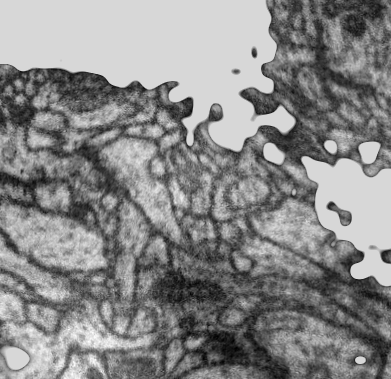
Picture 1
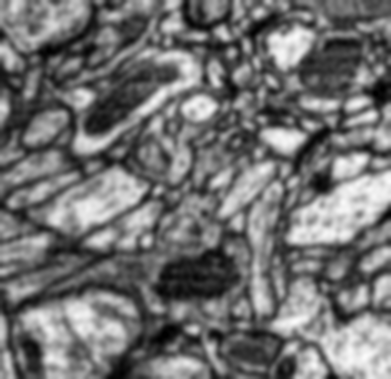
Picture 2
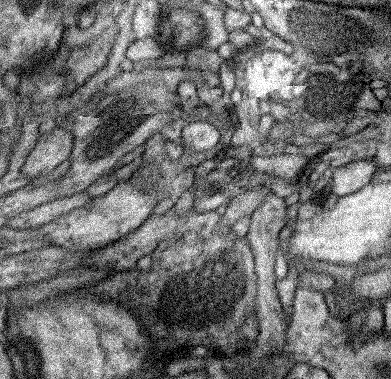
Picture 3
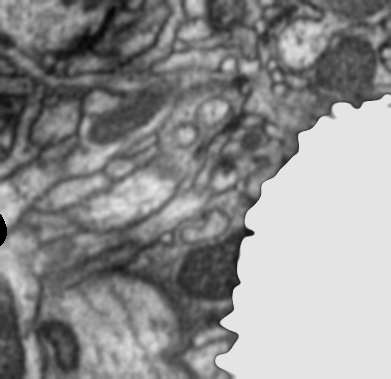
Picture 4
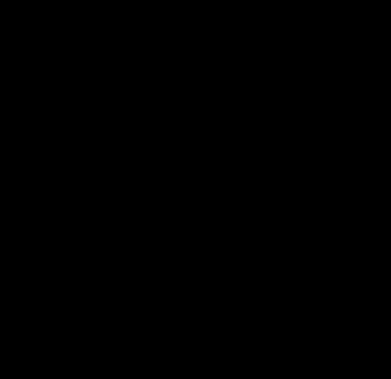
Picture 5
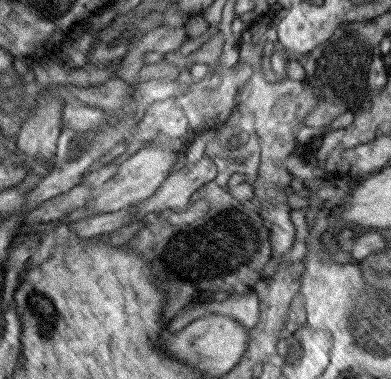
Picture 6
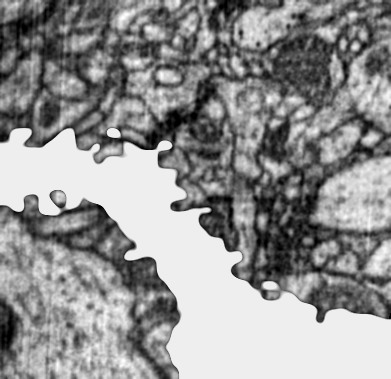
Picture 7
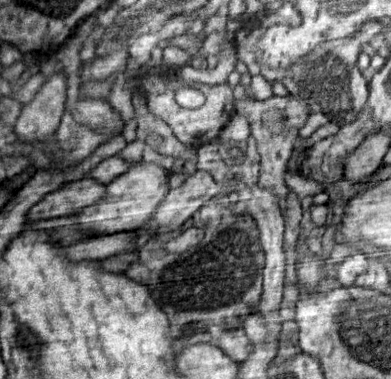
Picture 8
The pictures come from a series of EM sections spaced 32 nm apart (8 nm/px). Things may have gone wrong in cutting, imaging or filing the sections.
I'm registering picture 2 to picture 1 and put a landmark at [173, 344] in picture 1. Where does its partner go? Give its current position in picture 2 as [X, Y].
[208, 330]

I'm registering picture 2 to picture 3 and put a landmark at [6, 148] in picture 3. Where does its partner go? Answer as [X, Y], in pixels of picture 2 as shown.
[5, 115]

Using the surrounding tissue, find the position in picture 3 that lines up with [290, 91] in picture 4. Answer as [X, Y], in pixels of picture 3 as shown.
[277, 122]

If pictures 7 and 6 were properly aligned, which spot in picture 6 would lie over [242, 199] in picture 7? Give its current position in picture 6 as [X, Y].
[272, 198]

